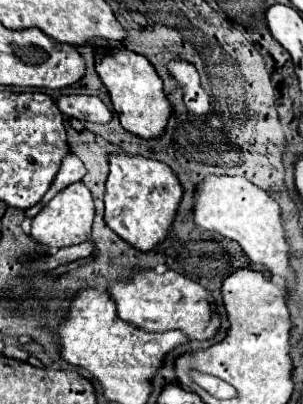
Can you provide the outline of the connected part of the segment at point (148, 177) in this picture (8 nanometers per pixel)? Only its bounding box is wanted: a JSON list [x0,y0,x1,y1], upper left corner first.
[104,155,184,251]

